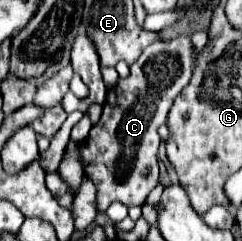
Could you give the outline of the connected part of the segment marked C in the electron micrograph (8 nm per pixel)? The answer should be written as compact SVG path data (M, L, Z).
M177 37L171 41L151 43L141 57L131 65L131 75L127 79L119 79L119 83L107 91L107 103L103 105L103 115L97 125L93 125L89 137L79 145L81 163L85 167L87 177L95 183L99 195L99 211L105 211L113 201L121 201L123 205L143 205L147 195L157 187L159 165L157 165L157 149L159 149L159 125L165 123L167 113L181 93L181 89L189 83L193 73L197 51L189 37Z

